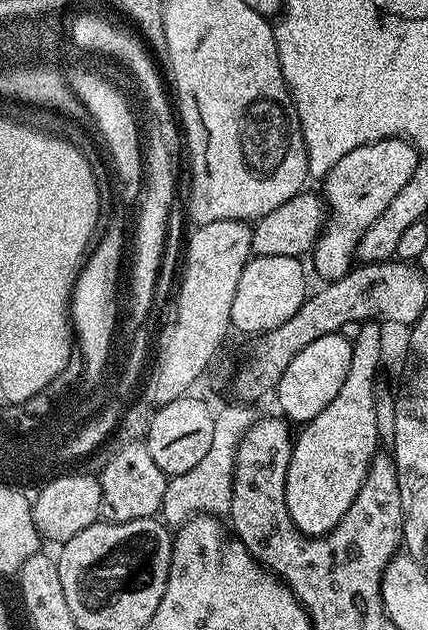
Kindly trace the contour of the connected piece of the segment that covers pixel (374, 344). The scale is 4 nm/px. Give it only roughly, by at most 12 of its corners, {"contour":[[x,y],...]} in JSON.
{"contour":[[361,323],[335,400],[296,431],[295,528],[329,534],[379,452],[382,323]]}

